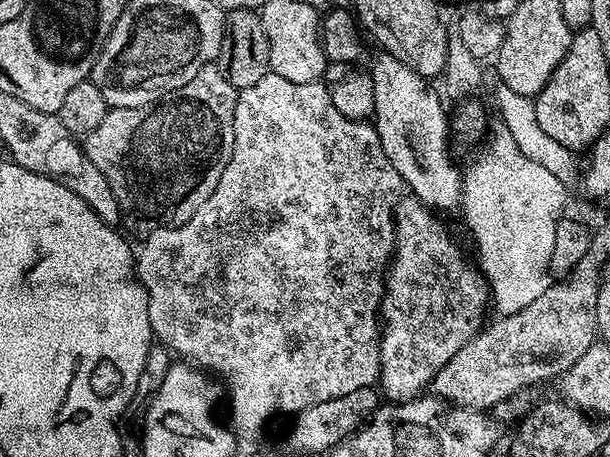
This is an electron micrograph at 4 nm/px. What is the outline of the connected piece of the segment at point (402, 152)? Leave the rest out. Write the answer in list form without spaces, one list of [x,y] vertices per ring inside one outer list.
[[[384,52],[378,55],[367,73],[375,84],[372,121],[379,132],[383,152],[387,152],[387,160],[391,160],[412,197],[420,199],[434,212],[456,211],[461,204],[463,174],[449,155],[450,115],[445,115],[440,96],[429,87],[432,86],[430,79],[419,76],[403,60],[395,60],[395,56]]]

